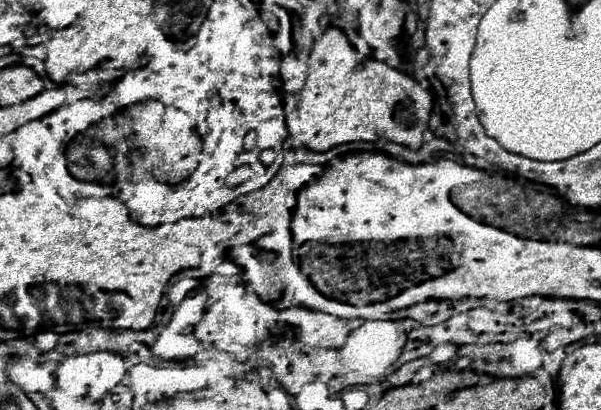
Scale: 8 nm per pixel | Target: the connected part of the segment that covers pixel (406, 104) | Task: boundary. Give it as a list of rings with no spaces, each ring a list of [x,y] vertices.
[[[325,28],[307,60],[307,82],[299,92],[297,108],[287,114],[287,126],[297,142],[315,152],[345,142],[367,142],[377,136],[417,150],[423,146],[429,116],[431,98],[419,82],[385,62],[363,58],[343,30]]]

